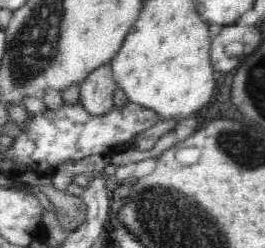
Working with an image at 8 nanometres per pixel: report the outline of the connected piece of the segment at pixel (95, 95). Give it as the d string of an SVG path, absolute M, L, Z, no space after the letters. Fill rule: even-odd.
M111 60L91 71L84 78L79 91L79 99L88 115L101 116L108 113L114 107L113 97L117 88L112 77Z

